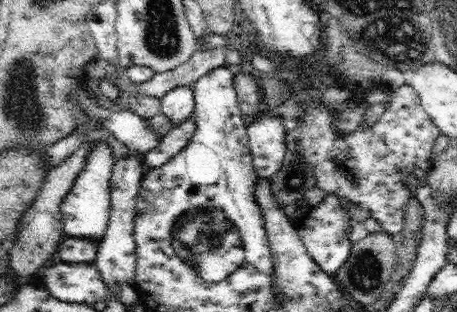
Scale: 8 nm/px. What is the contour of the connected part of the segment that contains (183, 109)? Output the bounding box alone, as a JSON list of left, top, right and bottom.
[160,85,194,126]

